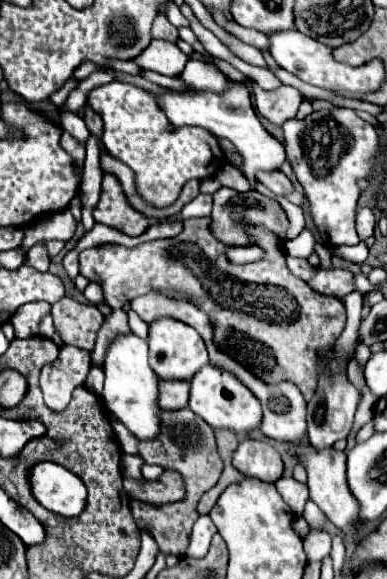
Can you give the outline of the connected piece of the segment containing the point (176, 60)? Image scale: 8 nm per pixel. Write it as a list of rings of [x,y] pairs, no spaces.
[[[153,39],[137,57],[131,61],[139,65],[141,69],[151,69],[161,75],[175,77],[181,73],[181,65],[185,65],[189,57],[171,41],[165,39]]]

